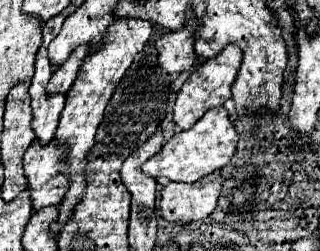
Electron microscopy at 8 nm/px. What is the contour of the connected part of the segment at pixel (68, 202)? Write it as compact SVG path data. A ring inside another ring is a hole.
M116 18L110 24L108 34L104 34L104 38L102 38L104 46L84 60L84 64L80 66L76 82L72 84L72 88L66 94L66 106L60 114L56 140L68 144L68 164L70 164L70 180L72 182L70 182L68 194L62 200L60 216L52 224L54 234L58 234L64 228L64 224L72 216L72 210L74 210L78 198L82 198L82 194L86 190L86 176L84 176L86 156L88 156L90 148L94 146L94 134L96 134L98 124L104 118L104 108L106 108L116 84L124 76L124 72L130 68L134 56L146 46L150 34L152 34L152 22L144 22L144 20L138 20L138 18Z

